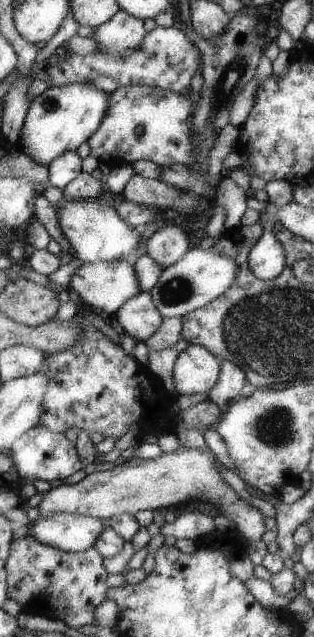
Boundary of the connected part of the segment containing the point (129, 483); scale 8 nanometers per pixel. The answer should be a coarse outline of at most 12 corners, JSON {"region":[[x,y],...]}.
{"region":[[180,446],[55,486],[41,517],[109,520],[201,500],[250,543],[261,511],[216,455]]}

